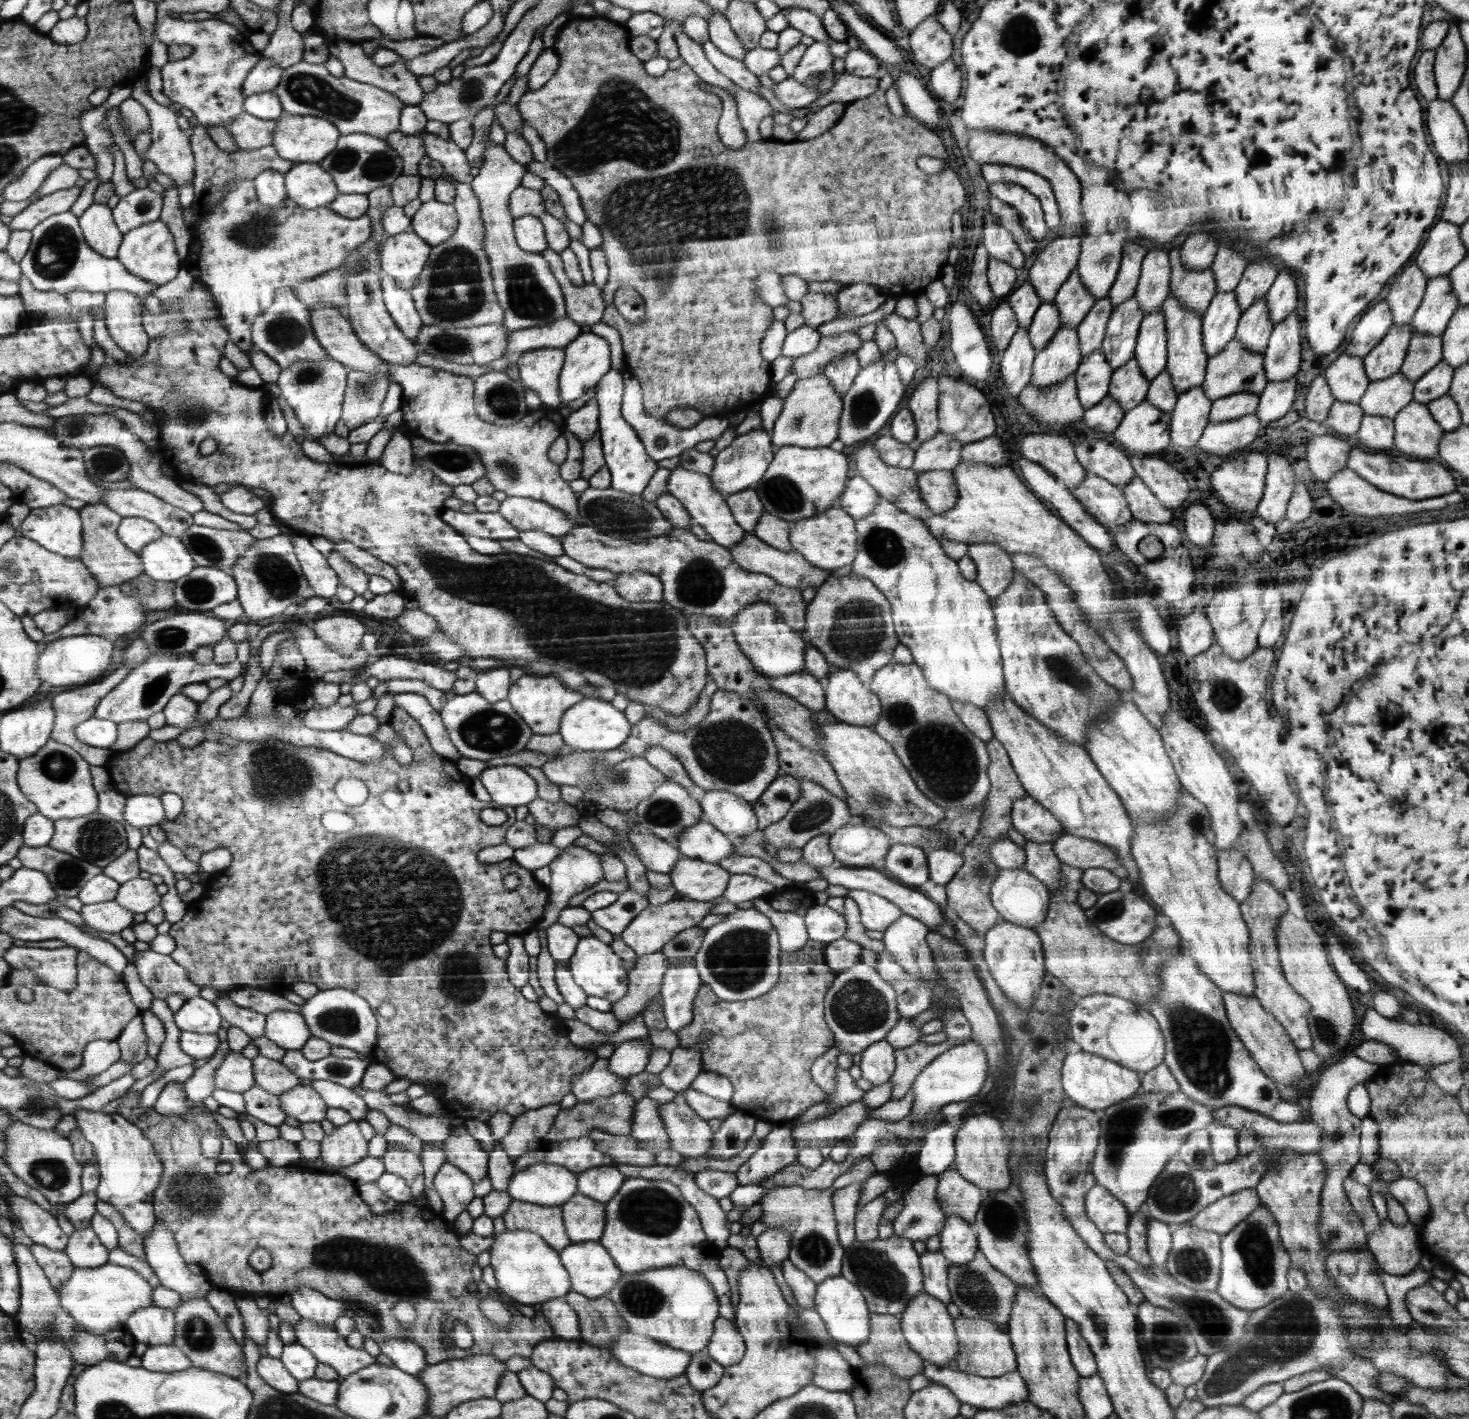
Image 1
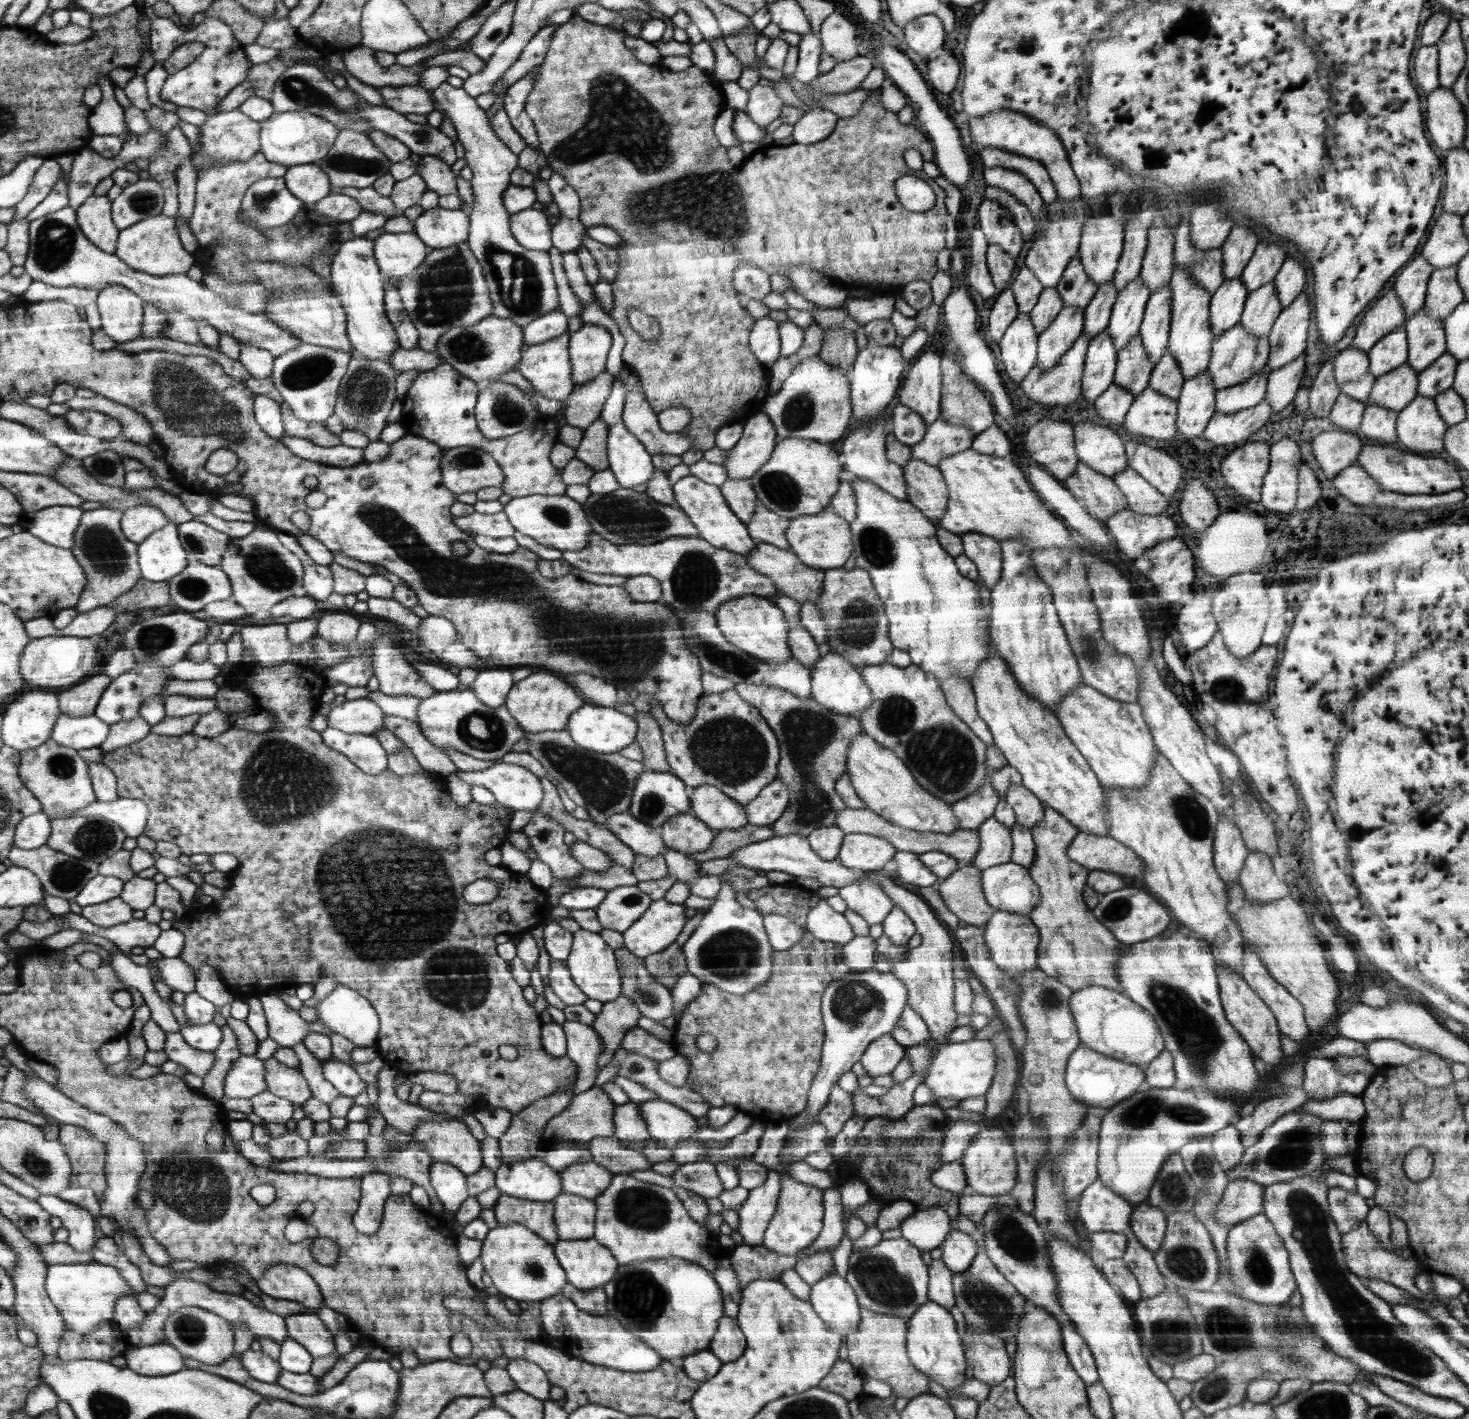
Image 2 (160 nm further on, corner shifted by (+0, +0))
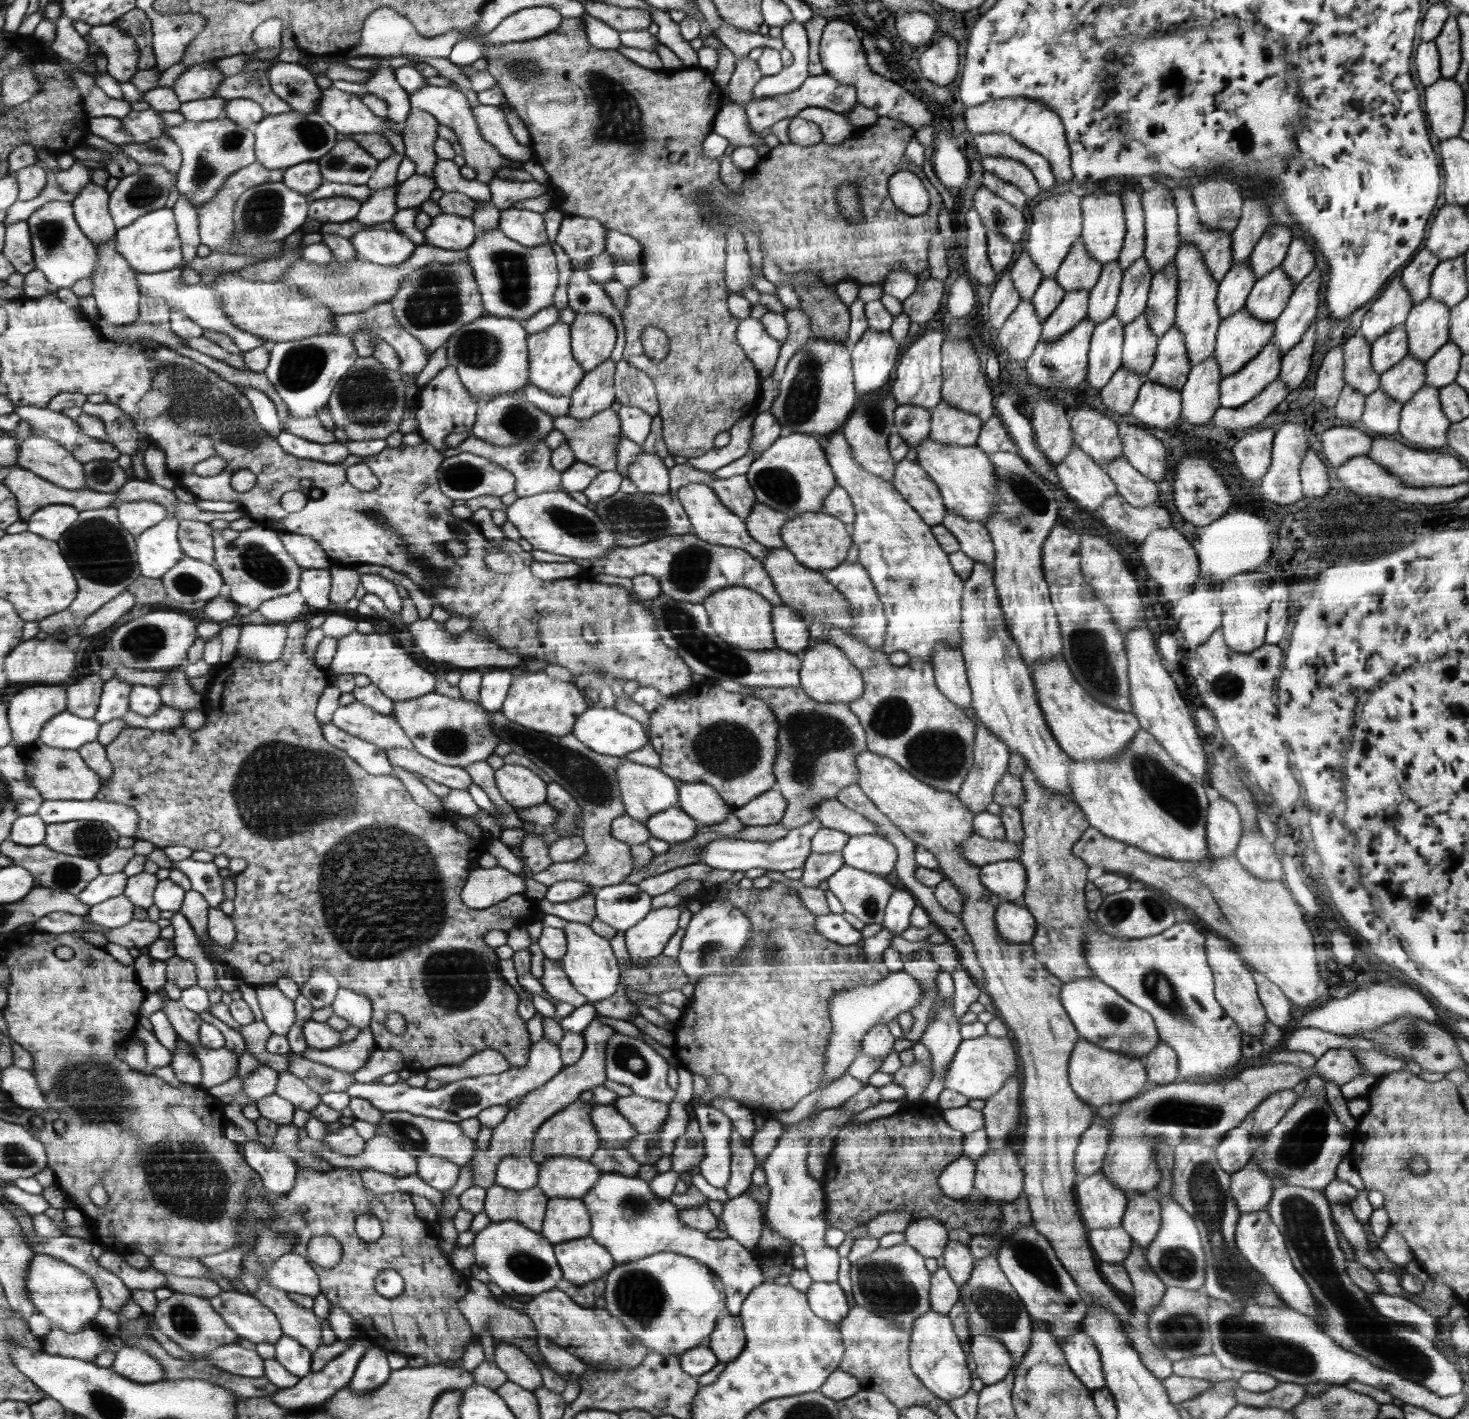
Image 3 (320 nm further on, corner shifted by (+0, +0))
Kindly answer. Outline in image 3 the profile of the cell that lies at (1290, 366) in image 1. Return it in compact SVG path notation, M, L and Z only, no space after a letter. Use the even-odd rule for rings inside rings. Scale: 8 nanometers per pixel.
M1315 266L1310 274L1295 286L1282 314L1273 322L1274 343L1280 349L1281 357L1300 342L1307 328L1315 322L1320 282L1320 268Z

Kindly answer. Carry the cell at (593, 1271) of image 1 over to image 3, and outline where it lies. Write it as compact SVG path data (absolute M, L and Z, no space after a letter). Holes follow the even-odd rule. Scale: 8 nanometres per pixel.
M590 1235L554 1245L555 1256L563 1269L563 1278L586 1284L606 1276L616 1262L611 1251Z

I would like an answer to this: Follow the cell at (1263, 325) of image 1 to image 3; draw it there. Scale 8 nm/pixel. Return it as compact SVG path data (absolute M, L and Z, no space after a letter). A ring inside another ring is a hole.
M1282 267L1256 279L1245 308L1254 318L1274 322L1288 304L1295 286Z

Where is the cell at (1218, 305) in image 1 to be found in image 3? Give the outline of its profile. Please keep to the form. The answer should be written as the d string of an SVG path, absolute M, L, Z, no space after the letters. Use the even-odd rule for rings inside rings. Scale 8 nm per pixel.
M1249 259L1230 267L1218 283L1216 306L1222 319L1245 308L1256 279L1249 266Z

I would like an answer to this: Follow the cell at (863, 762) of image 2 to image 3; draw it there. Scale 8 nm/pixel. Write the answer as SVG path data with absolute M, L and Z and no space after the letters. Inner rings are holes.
M866 750L860 752L856 759L859 769L859 779L857 785L864 791L864 794L897 826L900 831L916 847L923 847L928 850L938 861L940 872L943 877L953 882L964 897L967 898L967 906L964 914L960 916L962 924L973 942L973 949L976 953L977 962L980 963L984 971L984 981L986 981L985 992L990 996L993 1006L1000 1010L1002 1020L1007 1027L1014 1032L1014 1039L1018 1042L1018 1058L1022 1060L1024 1066L1024 1085L1021 1086L1022 1109L1026 1115L1025 1139L1022 1146L1022 1154L1026 1164L1022 1168L1024 1173L1023 1192L1027 1196L1029 1209L1031 1212L1031 1222L1033 1227L1048 1239L1048 1242L1055 1250L1055 1255L1061 1265L1068 1271L1073 1280L1083 1288L1087 1298L1091 1299L1093 1306L1103 1306L1109 1308L1110 1312L1120 1318L1124 1335L1128 1336L1132 1349L1140 1356L1142 1365L1146 1367L1152 1375L1160 1381L1169 1378L1173 1374L1172 1362L1160 1352L1150 1340L1150 1335L1138 1334L1130 1328L1128 1319L1131 1313L1126 1309L1124 1302L1118 1299L1111 1286L1106 1282L1100 1273L1098 1259L1090 1247L1083 1221L1076 1203L1075 1185L1079 1177L1075 1171L1075 1152L1080 1142L1083 1132L1092 1125L1092 1107L1072 1090L1069 1085L1069 1060L1073 1048L1080 1039L1074 1023L1070 1020L1068 1013L1064 1010L1060 1000L1060 989L1064 982L1053 976L1047 968L1035 957L1033 945L1029 943L1013 943L1004 940L1000 936L998 926L995 924L995 913L999 905L1003 903L995 892L989 890L980 880L982 868L970 864L964 860L960 854L960 845L964 843L974 833L975 813L959 799L957 794L948 791L940 791L932 788L924 781L918 780L895 760L888 756L880 756L879 753Z

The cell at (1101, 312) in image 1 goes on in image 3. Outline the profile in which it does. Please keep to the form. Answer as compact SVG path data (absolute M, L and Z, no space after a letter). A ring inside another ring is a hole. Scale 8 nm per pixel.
M1117 260L1101 267L1097 283L1089 290L1087 312L1087 318L1096 325L1115 314L1122 279L1123 270Z

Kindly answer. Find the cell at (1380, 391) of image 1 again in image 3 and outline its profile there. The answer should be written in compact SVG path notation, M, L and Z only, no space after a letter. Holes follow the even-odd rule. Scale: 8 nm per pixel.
M1408 355L1380 375L1380 390L1404 404L1425 385L1425 362Z

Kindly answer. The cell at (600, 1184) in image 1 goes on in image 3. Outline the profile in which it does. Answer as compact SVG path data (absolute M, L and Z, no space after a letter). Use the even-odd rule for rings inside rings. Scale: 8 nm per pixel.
M549 1156L540 1164L538 1186L549 1198L580 1199L598 1184L603 1173L591 1161Z

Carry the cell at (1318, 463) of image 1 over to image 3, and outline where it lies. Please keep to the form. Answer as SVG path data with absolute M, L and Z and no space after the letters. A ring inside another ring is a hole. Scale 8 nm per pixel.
M1337 426L1322 433L1322 452L1332 466L1340 466L1353 456L1368 455L1372 438L1355 426Z

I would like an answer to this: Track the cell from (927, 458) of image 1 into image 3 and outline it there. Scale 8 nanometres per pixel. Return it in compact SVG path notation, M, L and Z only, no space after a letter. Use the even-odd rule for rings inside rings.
M944 402L931 410L929 438L943 445L976 445L984 424L980 419Z

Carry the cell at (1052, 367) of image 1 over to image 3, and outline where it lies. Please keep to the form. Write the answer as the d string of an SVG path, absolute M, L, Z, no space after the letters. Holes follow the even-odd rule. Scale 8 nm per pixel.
M1088 291L1067 292L1054 312L1043 322L1041 338L1052 342L1071 331L1081 320L1087 318Z

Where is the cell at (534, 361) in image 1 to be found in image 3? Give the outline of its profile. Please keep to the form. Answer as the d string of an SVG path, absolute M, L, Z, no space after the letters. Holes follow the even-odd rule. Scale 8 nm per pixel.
M559 320L540 332L530 334L530 338L527 339L527 348L530 350L529 382L548 394L570 397L586 374L572 353L571 325Z

